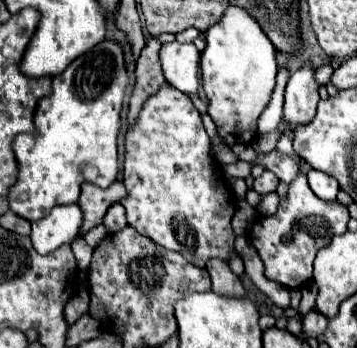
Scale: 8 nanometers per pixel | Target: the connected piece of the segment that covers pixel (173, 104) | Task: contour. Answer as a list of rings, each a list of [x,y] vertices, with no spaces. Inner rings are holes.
[[[161,87],[143,105],[135,127],[125,135],[125,161],[123,161],[123,185],[127,197],[121,205],[127,209],[127,223],[153,243],[181,253],[189,263],[205,267],[209,259],[229,261],[235,253],[235,233],[231,229],[231,217],[235,213],[235,199],[223,179],[221,167],[209,155],[211,139],[203,127],[201,115],[191,99],[175,87]]]

